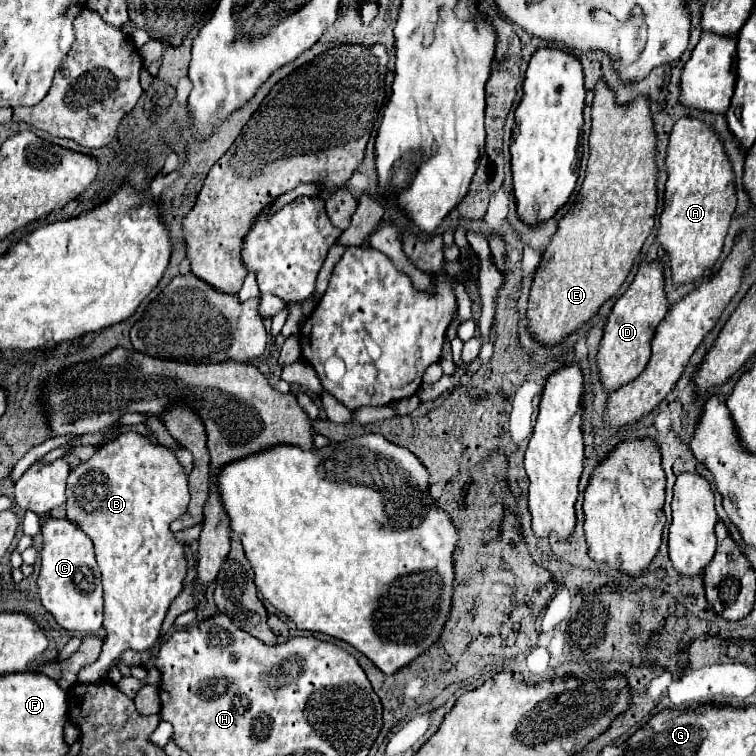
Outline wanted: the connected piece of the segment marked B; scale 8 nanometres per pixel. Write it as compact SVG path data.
M125 432L113 442L107 442L97 448L97 452L71 470L67 480L67 518L81 526L81 530L93 540L97 564L103 574L103 592L105 592L105 642L97 662L85 666L79 672L79 682L95 684L107 678L109 666L127 650L145 652L159 638L159 630L169 610L173 598L183 590L183 580L187 574L187 560L183 554L183 544L179 544L169 524L181 518L189 504L187 476L177 462L173 450L163 444L151 442L147 436L137 432Z

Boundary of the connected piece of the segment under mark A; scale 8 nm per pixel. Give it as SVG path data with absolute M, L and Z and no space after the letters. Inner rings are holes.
M681 118L673 126L667 146L665 168L665 198L655 242L669 256L673 286L681 286L703 280L721 256L729 220L737 204L733 188L733 170L723 152L723 144L711 132L711 128L691 118Z

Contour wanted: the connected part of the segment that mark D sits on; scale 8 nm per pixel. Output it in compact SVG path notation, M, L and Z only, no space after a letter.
M641 264L639 272L635 274L635 280L629 284L627 292L615 302L611 316L607 318L599 356L597 356L597 368L599 368L599 380L605 388L605 392L615 392L623 384L633 382L645 368L649 354L651 354L651 338L655 334L655 328L667 314L669 306L663 292L663 268L661 264Z

